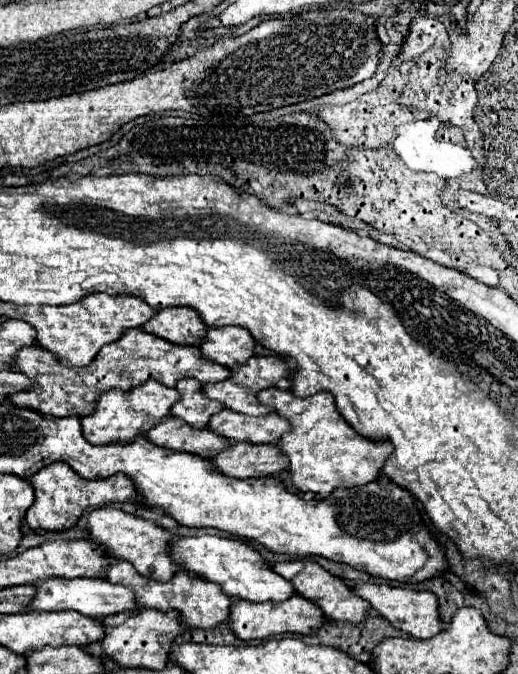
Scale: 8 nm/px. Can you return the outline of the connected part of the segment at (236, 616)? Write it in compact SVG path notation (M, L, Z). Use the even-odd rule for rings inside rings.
M293 594L289 600L283 602L247 602L247 600L233 600L231 606L231 616L229 624L235 632L237 638L241 640L263 640L267 636L275 634L303 634L303 636L313 636L319 632L319 628L327 622L325 614L319 612L319 606L315 606L311 600L301 598L299 594Z

